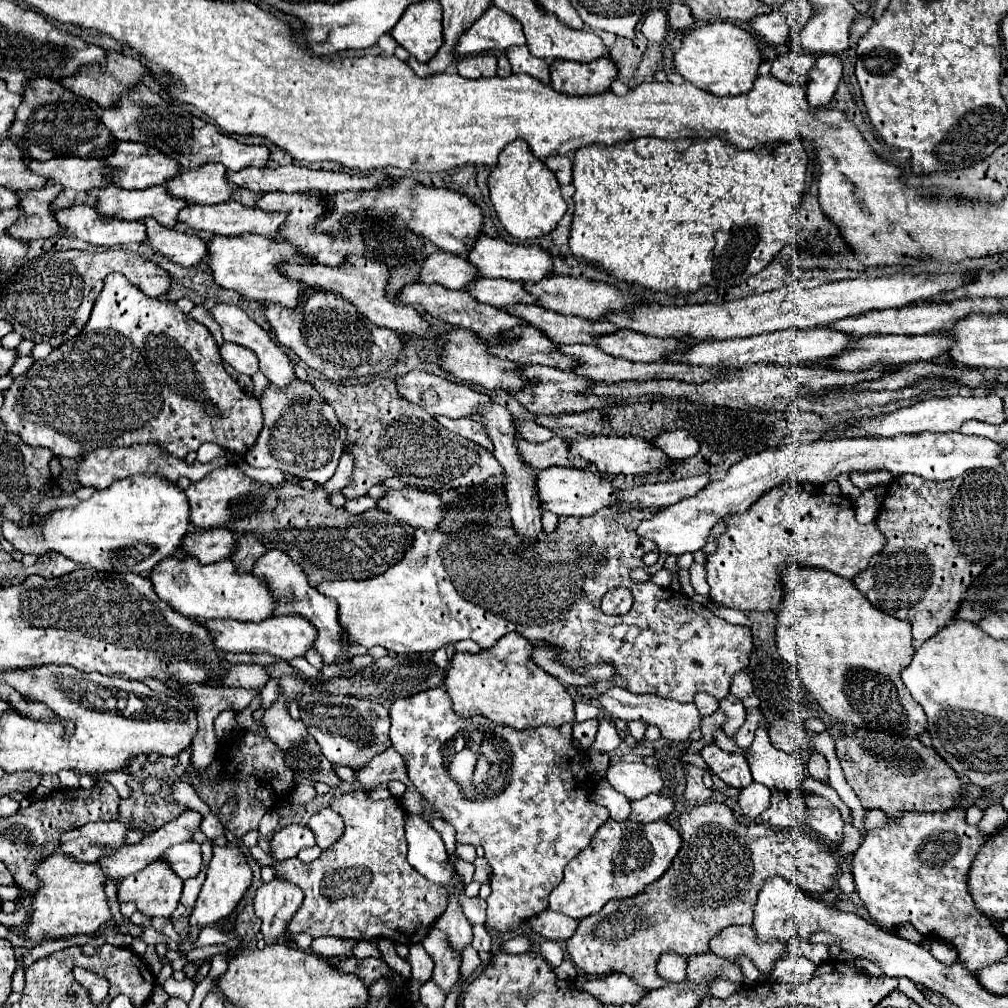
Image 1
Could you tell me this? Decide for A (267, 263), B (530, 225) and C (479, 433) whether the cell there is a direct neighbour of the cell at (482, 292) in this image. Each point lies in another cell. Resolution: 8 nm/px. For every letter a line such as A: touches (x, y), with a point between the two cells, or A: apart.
A: apart
B: apart
C: apart

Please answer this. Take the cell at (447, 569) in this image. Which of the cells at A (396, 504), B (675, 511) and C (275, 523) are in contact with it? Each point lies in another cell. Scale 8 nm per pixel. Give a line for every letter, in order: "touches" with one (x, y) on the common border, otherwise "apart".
A: touches (425, 529)
B: touches (646, 538)
C: touches (378, 574)

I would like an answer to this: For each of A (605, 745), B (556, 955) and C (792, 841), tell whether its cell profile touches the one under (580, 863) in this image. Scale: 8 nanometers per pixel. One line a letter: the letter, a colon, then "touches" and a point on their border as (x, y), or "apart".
A: apart
B: apart
C: touches (643, 889)

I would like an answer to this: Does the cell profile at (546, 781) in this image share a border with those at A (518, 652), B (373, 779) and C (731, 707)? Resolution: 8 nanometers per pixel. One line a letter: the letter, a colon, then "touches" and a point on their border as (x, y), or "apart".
A: touches (496, 722)
B: touches (404, 763)
C: apart

